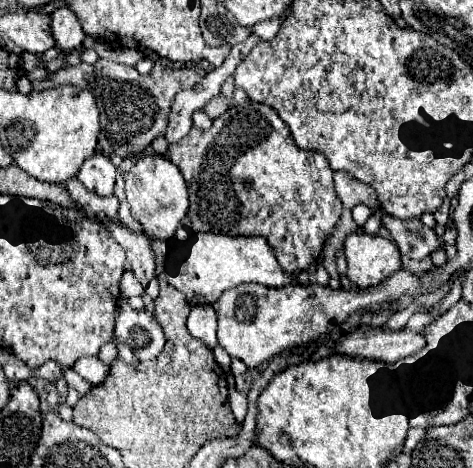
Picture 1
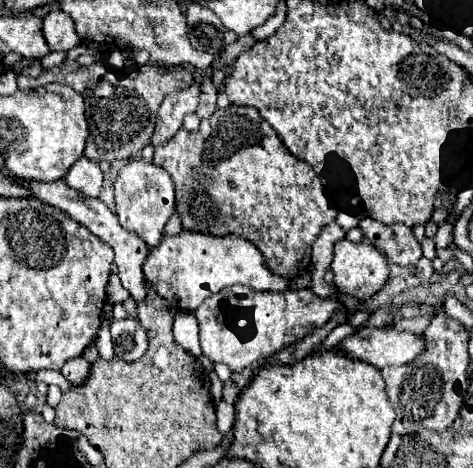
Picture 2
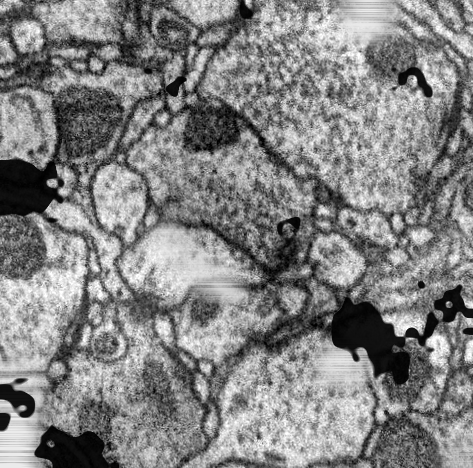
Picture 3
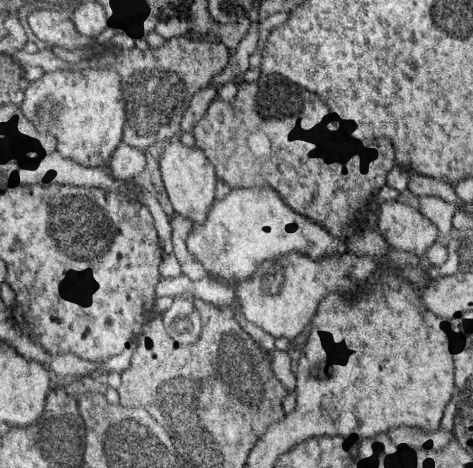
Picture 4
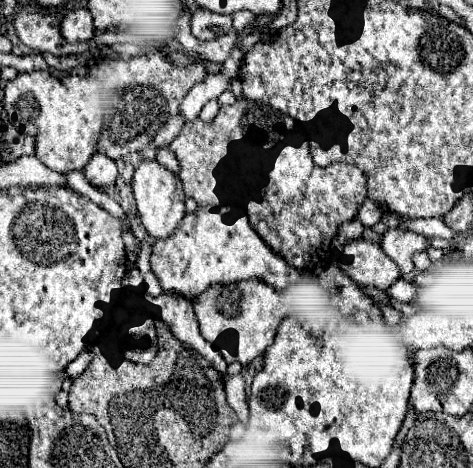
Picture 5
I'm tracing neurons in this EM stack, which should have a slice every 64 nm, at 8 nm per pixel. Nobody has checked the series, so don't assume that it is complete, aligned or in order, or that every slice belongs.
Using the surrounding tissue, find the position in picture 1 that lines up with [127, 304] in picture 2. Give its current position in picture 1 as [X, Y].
[141, 299]

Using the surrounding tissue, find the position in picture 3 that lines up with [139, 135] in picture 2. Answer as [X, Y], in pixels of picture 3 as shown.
[110, 136]

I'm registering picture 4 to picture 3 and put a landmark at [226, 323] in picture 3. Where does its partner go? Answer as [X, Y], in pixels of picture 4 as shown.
[301, 296]

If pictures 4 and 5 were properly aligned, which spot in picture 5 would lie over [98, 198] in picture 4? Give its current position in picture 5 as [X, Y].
[67, 206]

